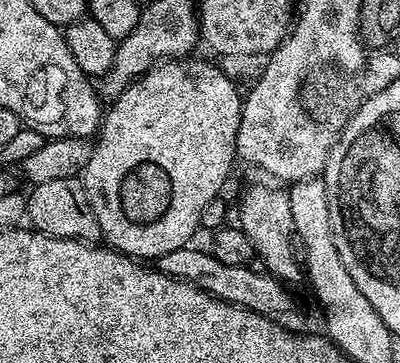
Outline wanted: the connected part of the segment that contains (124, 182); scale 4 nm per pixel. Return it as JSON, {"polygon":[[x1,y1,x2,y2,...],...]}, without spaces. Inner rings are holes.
{"polygon":[[181,58,179,60,165,60,144,73,139,80,132,81,119,96,107,105,102,116,102,123,98,129,98,135,94,140,92,157,87,166,84,167,82,179,84,189,88,195,90,206,98,218,100,235,117,252,133,258,139,258,144,262,155,261,162,254,170,254,170,250,178,250,189,243,188,240,200,228,202,209,210,201,221,195,224,183,232,172,232,163,237,163,236,139,238,138,238,126,240,125,240,105,242,103,242,92,236,89,236,84,220,68,207,64,204,60,192,60,193,58]]}

